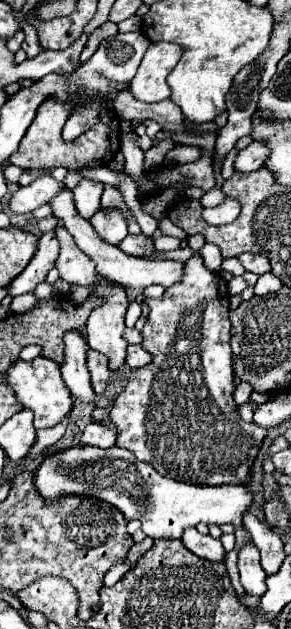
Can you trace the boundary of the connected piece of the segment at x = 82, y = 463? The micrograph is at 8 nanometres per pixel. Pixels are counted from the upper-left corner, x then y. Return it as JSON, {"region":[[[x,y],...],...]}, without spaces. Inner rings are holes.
{"region":[[[75,446],[65,452],[57,452],[53,456],[47,456],[43,464],[35,470],[35,486],[39,488],[43,498],[57,498],[61,494],[85,494],[95,496],[99,500],[105,500],[119,508],[125,516],[125,520],[139,518],[141,530],[149,538],[181,538],[183,530],[189,526],[203,524],[227,524],[236,526],[236,540],[239,547],[226,553],[226,569],[230,582],[235,589],[240,601],[249,609],[258,607],[260,597],[247,596],[239,580],[237,568],[237,552],[243,544],[252,542],[251,535],[243,526],[243,514],[251,510],[253,504],[253,492],[247,486],[219,486],[219,488],[207,488],[207,486],[195,486],[195,484],[183,484],[175,482],[167,476],[161,476],[155,472],[155,468],[147,462],[135,460],[135,456],[123,448],[87,448],[87,446]]]}

